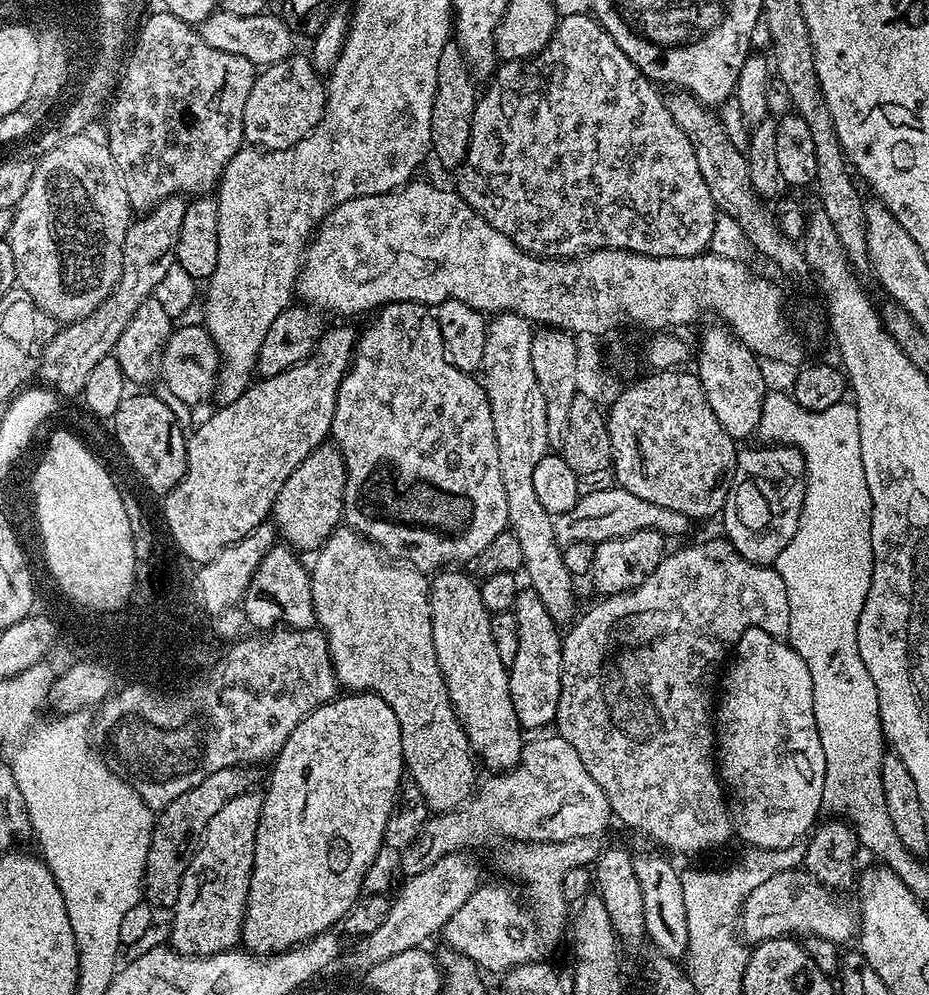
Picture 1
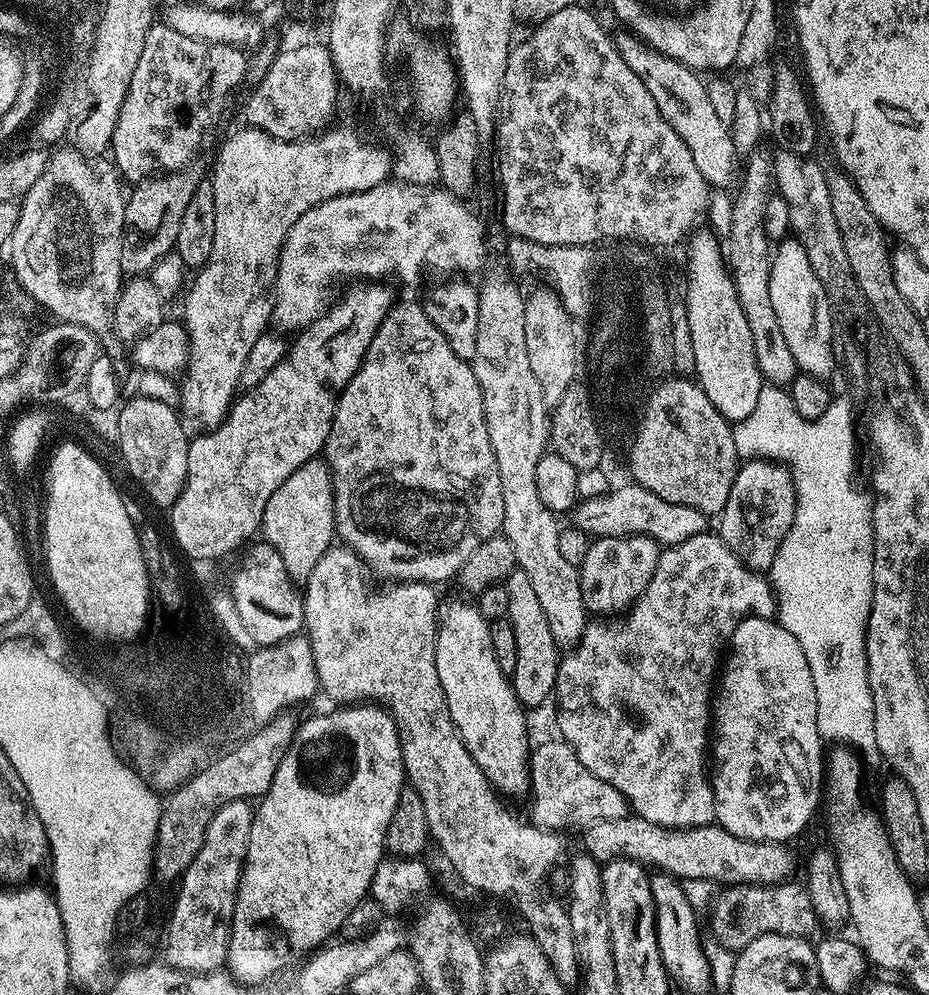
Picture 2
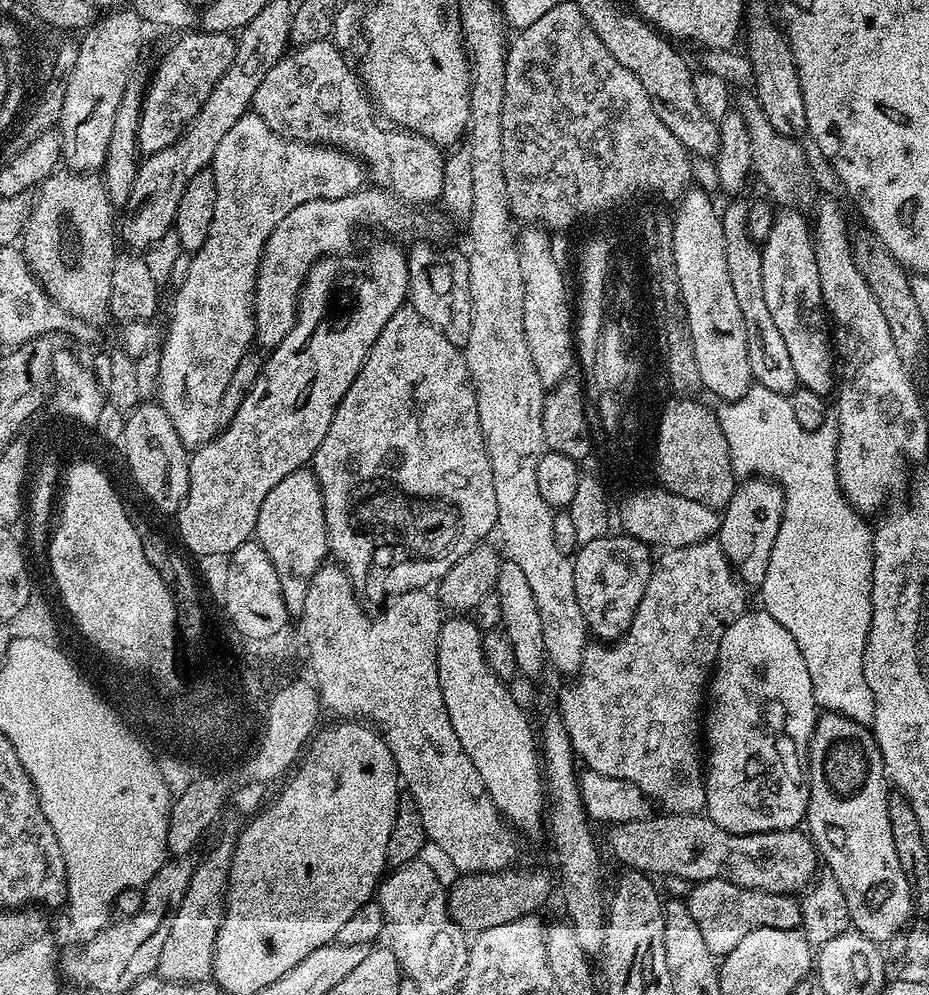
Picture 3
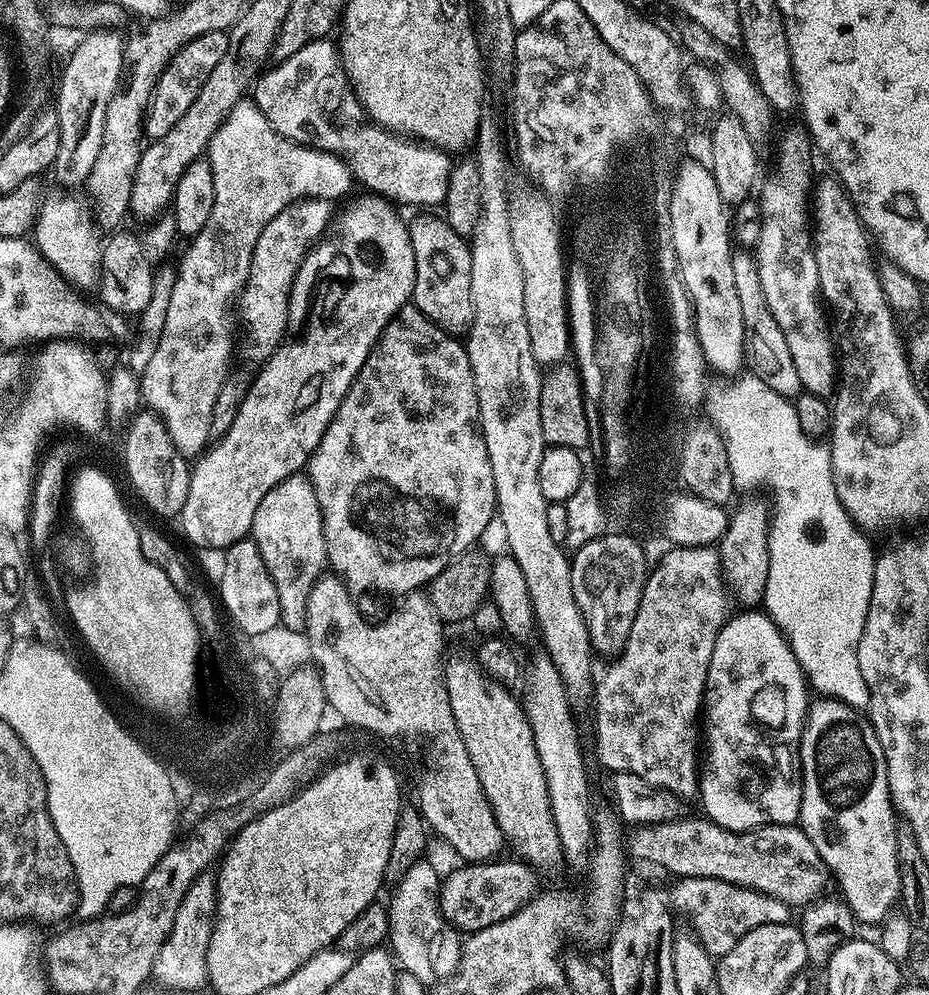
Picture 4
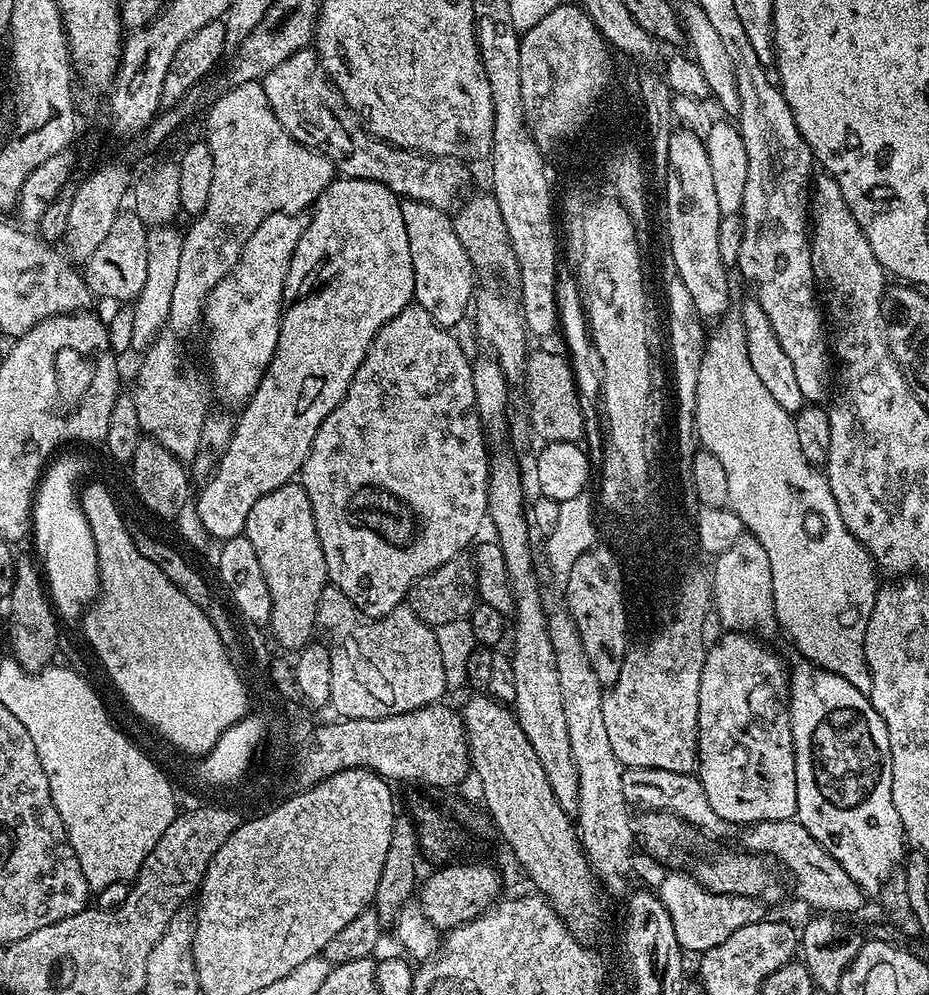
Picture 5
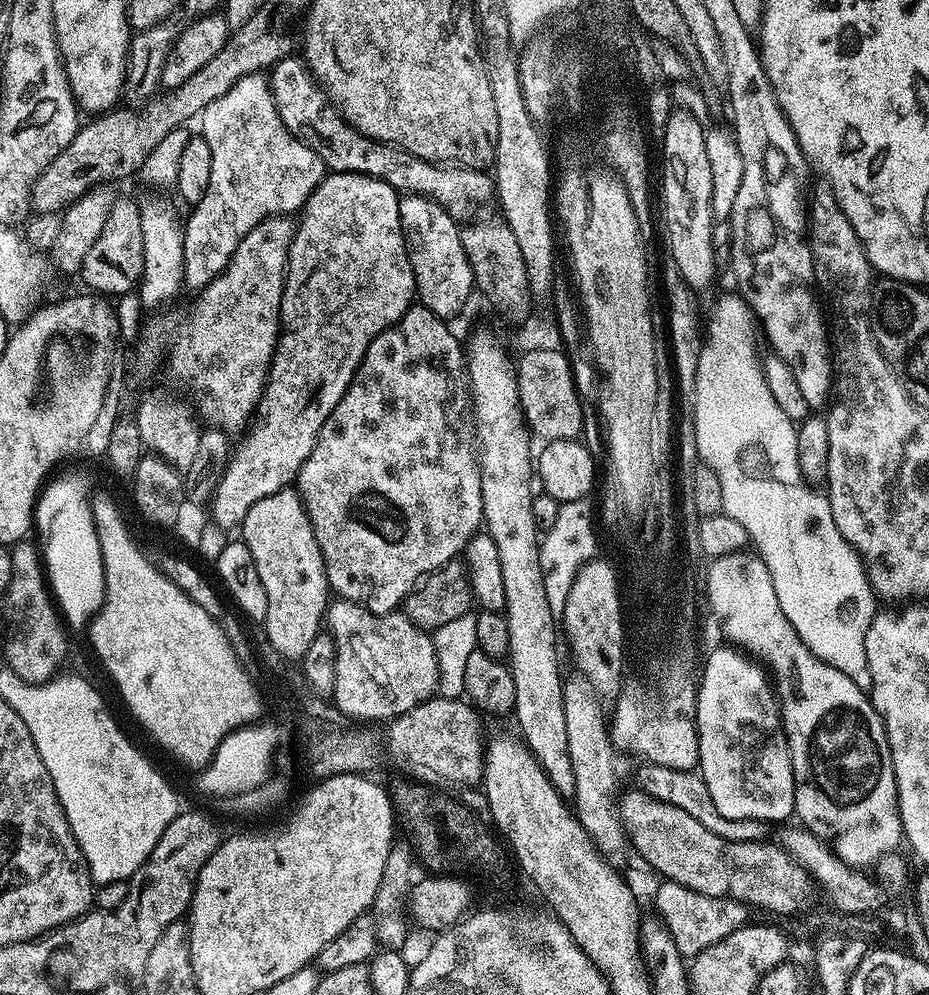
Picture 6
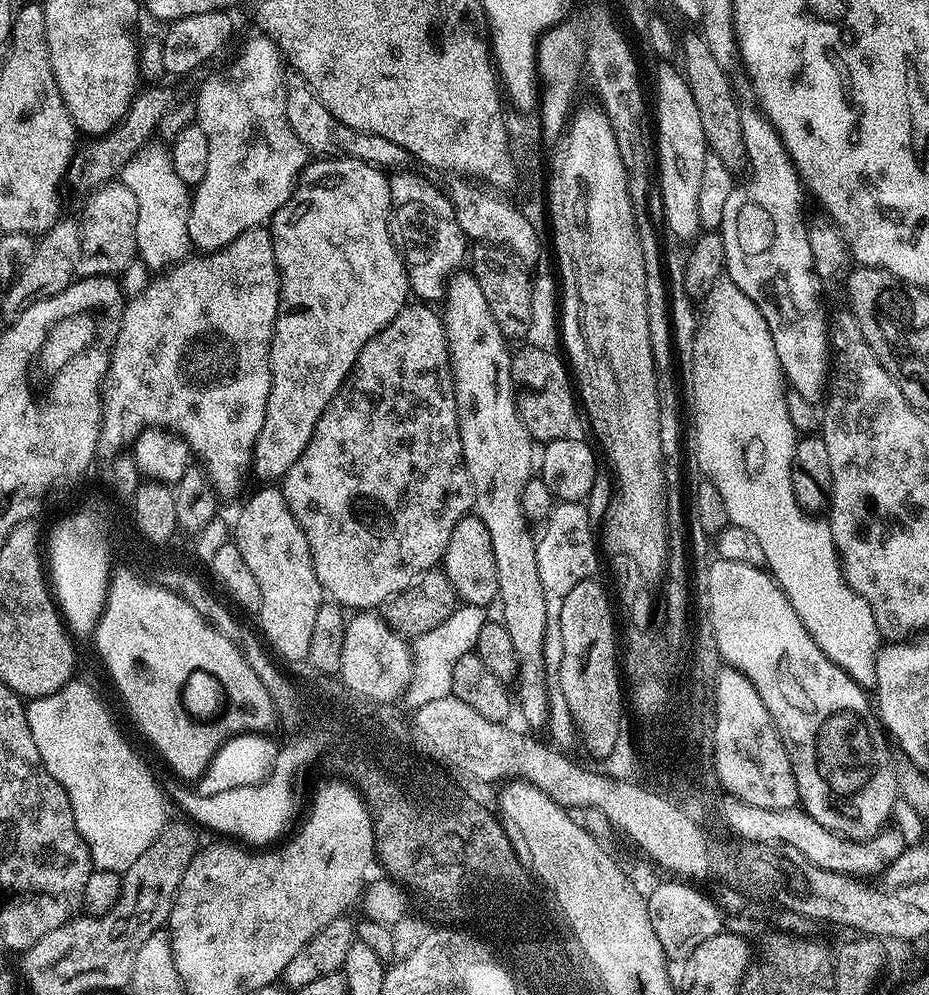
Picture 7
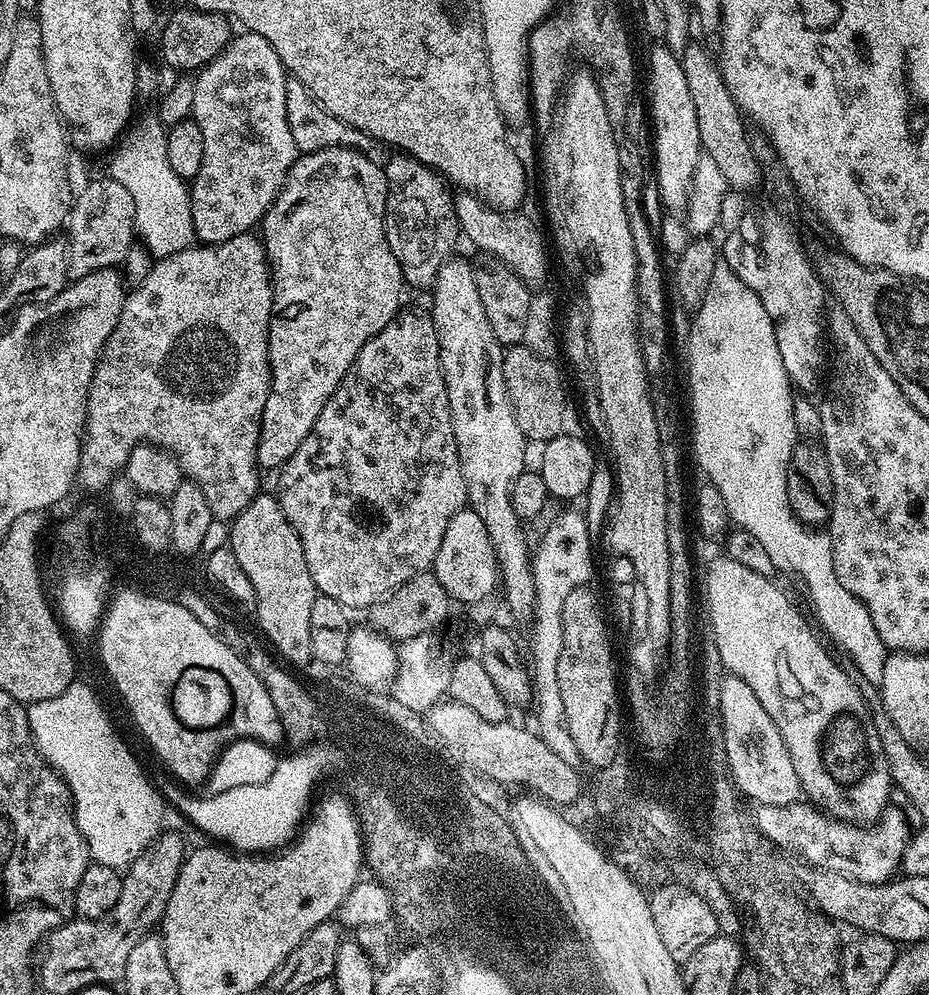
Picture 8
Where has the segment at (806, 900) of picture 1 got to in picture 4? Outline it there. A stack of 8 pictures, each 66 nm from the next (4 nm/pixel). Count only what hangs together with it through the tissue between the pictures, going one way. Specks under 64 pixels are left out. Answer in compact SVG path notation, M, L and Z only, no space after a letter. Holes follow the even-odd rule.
M693 876L679 877L675 883L672 896L670 894L671 911L692 927L690 932L696 943L701 944L713 958L734 950L736 943L750 930L758 930L758 926L787 924L793 919L794 912L789 904L753 888Z

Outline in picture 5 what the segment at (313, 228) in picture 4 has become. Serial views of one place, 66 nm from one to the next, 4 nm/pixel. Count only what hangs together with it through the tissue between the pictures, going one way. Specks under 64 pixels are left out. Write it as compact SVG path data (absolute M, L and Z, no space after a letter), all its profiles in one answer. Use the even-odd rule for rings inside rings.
M275 212L267 216L254 230L252 237L246 242L238 262L232 272L214 290L209 292L204 302L203 327L208 327L208 368L212 371L210 384L228 404L243 406L255 394L256 388L267 374L274 350L278 346L280 333L280 317L284 310L284 283L288 267L292 261L294 250L298 246L298 238L302 238L306 227L305 217L291 212Z

